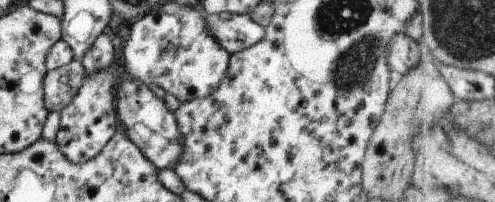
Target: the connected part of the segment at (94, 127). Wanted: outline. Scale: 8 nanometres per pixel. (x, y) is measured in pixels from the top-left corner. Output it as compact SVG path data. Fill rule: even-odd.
M118 59L108 70L92 76L86 75L82 88L78 90L74 100L60 111L60 130L54 143L68 162L74 164L88 162L98 156L110 138L116 134L119 120L114 102L116 86L120 82L120 72L121 64Z

